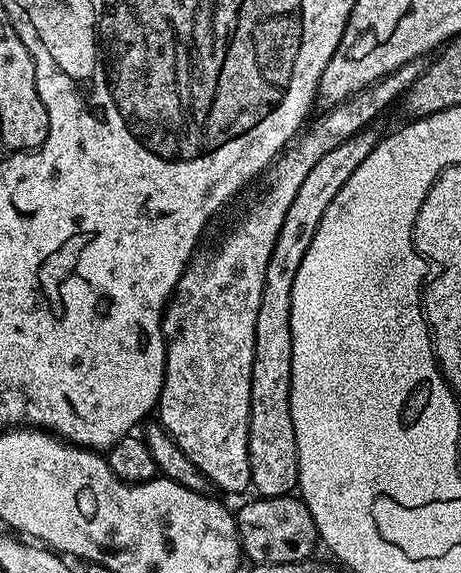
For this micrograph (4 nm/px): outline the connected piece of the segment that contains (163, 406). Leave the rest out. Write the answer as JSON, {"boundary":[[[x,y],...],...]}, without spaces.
{"boundary":[[[422,59],[405,62],[405,66],[397,66],[397,70],[393,70],[393,74],[389,74],[369,86],[365,86],[365,90],[353,94],[348,100],[342,100],[339,104],[330,105],[325,110],[327,112],[323,113],[315,122],[313,120],[295,140],[275,157],[273,165],[266,175],[266,178],[268,178],[263,184],[263,193],[244,210],[243,222],[233,225],[224,234],[223,241],[208,256],[199,254],[192,259],[191,263],[183,271],[183,276],[179,279],[179,285],[176,286],[169,303],[166,305],[163,318],[163,334],[167,339],[167,358],[163,361],[163,385],[161,386],[161,394],[159,395],[159,403],[157,405],[157,420],[171,436],[173,442],[188,456],[189,461],[211,479],[211,483],[216,489],[224,488],[227,492],[243,492],[251,488],[249,410],[251,409],[251,379],[253,378],[253,346],[255,345],[255,331],[257,330],[257,309],[261,307],[261,290],[265,290],[265,266],[269,266],[269,254],[273,254],[273,246],[277,242],[277,234],[281,234],[281,222],[285,222],[285,213],[289,211],[293,198],[297,198],[297,190],[301,190],[301,182],[305,182],[306,176],[309,175],[309,170],[313,170],[313,166],[317,166],[317,162],[321,162],[321,158],[325,158],[325,154],[329,154],[329,150],[334,150],[337,146],[341,146],[341,142],[345,142],[345,138],[353,138],[353,134],[357,134],[362,128],[372,127],[376,123],[375,119],[394,100],[396,103],[409,90],[409,86],[413,86],[413,82],[417,82],[417,78],[421,78],[424,67],[425,64]]]}

